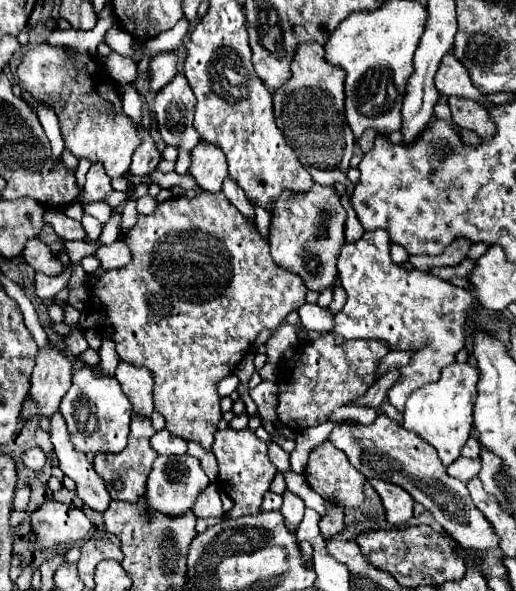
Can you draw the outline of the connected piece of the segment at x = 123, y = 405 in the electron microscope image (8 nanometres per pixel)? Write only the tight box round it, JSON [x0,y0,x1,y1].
[61,366,131,454]

